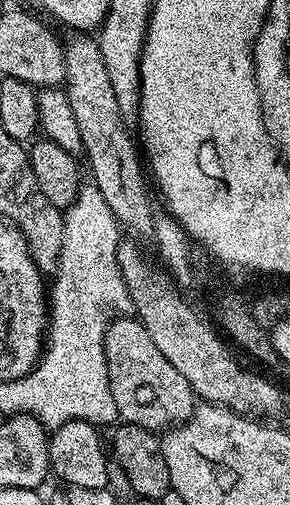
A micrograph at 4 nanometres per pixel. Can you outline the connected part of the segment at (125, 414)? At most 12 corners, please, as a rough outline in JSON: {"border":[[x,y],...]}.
{"border":[[131,315],[107,326],[109,391],[128,425],[166,431],[197,398]]}

